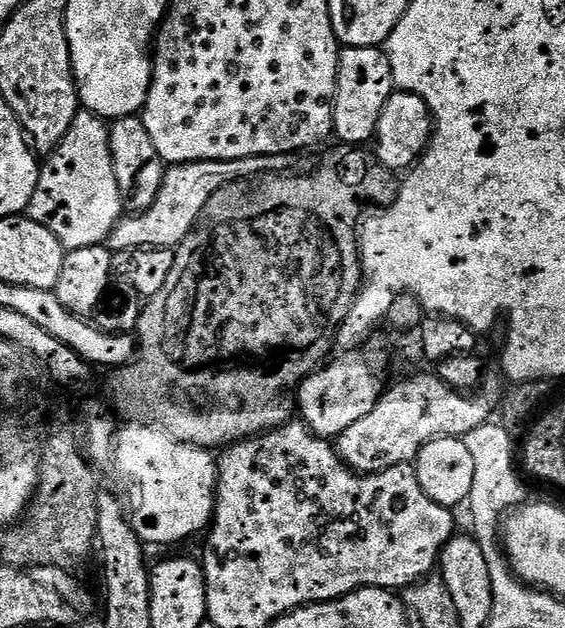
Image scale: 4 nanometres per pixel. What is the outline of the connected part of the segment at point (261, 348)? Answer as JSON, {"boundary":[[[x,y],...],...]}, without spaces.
{"boundary":[[[341,149],[345,150],[337,150],[322,160],[321,170],[315,171],[313,178],[289,178],[293,176],[288,173],[267,174],[260,178],[249,178],[245,182],[227,184],[219,188],[219,192],[215,192],[211,200],[207,200],[205,210],[201,213],[201,221],[197,223],[191,235],[193,247],[189,250],[187,266],[180,267],[168,293],[148,299],[144,303],[139,327],[139,356],[134,357],[129,365],[120,367],[114,373],[117,375],[113,378],[113,394],[117,397],[118,404],[133,417],[133,420],[141,424],[152,424],[172,434],[187,446],[205,447],[206,450],[213,452],[217,450],[216,446],[228,448],[234,442],[244,442],[247,438],[268,434],[270,430],[285,425],[294,417],[299,406],[297,391],[300,390],[301,383],[326,361],[324,358],[332,352],[333,341],[335,343],[338,341],[341,326],[357,302],[363,278],[360,273],[353,274],[349,265],[352,262],[354,265],[359,254],[359,223],[363,218],[361,209],[364,206],[377,206],[373,208],[392,206],[399,189],[398,175],[388,170],[372,149]]]}

